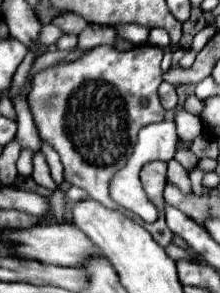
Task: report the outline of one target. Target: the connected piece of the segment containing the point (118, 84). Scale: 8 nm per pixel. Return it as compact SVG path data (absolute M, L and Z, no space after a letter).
M141 45L131 51L95 47L73 63L57 63L35 73L27 97L41 139L51 143L61 157L65 181L77 185L109 209L117 209L109 195L111 177L127 165L137 143L137 133L145 125L159 123L165 109L159 103L161 47Z

